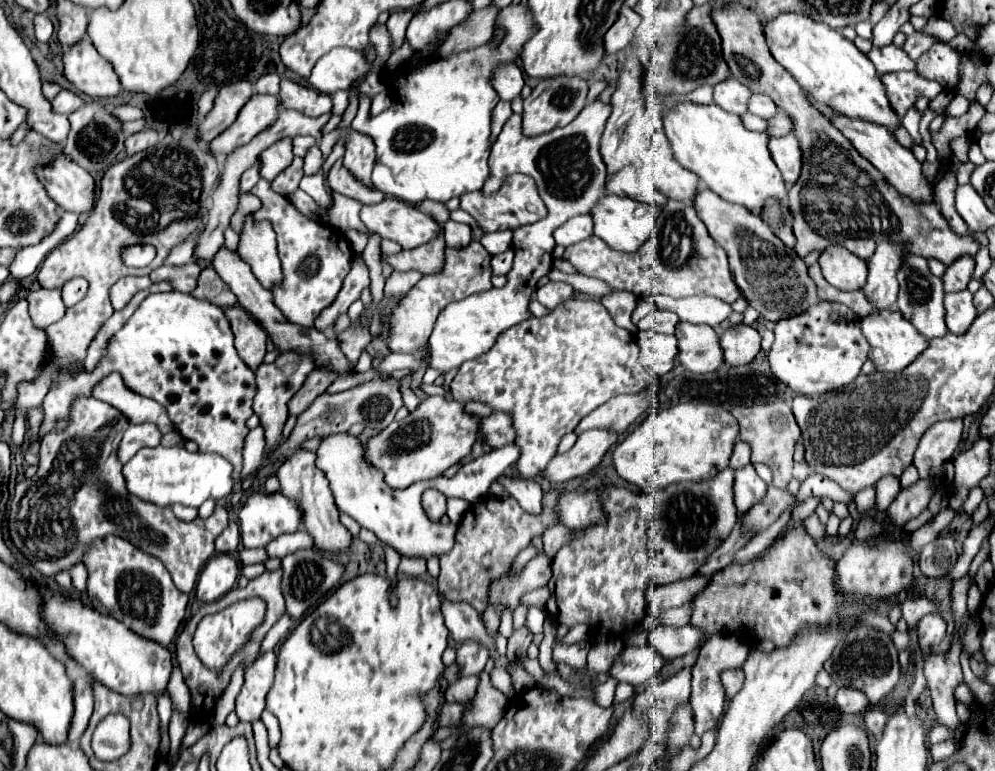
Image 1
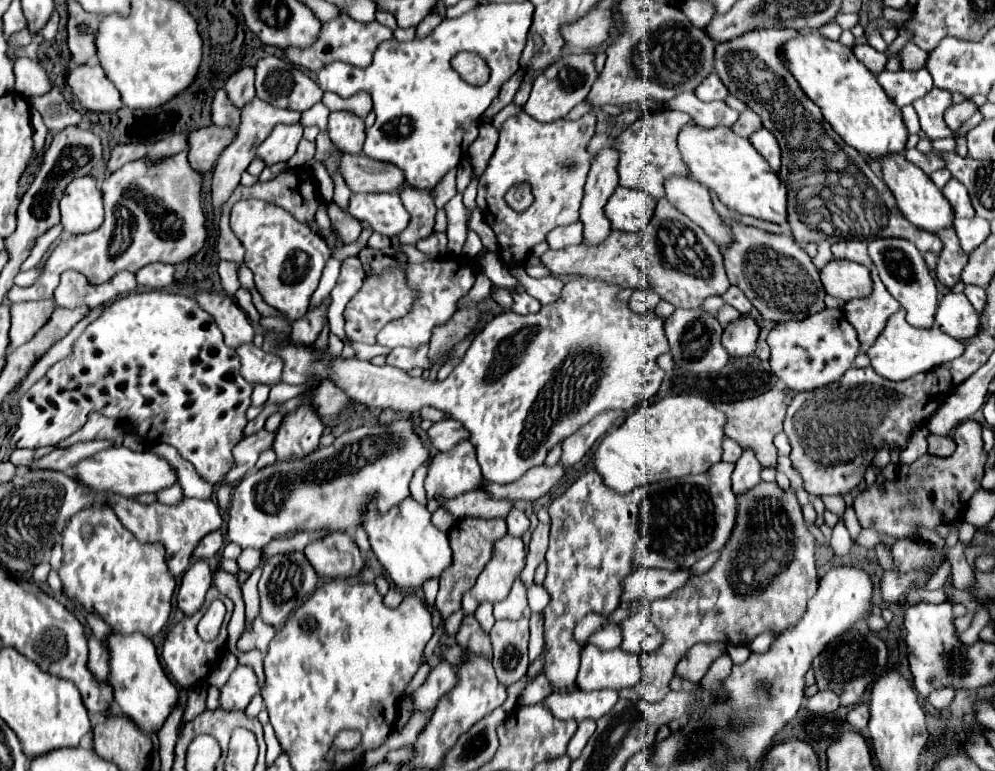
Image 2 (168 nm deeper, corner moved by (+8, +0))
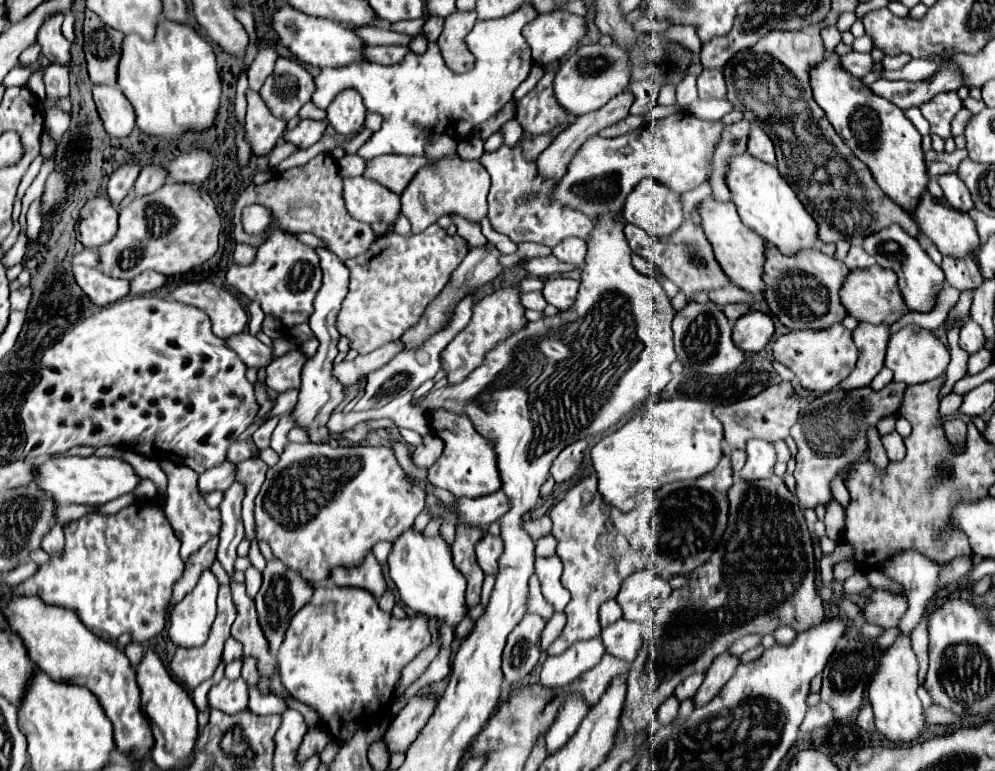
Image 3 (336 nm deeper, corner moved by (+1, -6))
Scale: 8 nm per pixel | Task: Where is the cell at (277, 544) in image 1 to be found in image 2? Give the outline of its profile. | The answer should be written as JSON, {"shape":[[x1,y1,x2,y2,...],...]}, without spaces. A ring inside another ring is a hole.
{"shape":[[246,548,246,550,242,550,242,554,238,558,238,566,240,566,240,570,252,572,252,570,256,570,256,568,262,566,262,560,264,560,264,552,262,550]]}

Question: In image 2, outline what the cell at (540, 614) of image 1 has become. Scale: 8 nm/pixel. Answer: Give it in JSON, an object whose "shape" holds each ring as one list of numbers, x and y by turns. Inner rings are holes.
{"shape":[[532,586,528,588,528,606,534,614,540,614,542,608,548,604,548,594,544,592,542,586]]}

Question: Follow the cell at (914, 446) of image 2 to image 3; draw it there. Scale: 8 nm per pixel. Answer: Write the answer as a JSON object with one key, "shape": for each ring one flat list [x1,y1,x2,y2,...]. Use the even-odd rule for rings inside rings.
{"shape":[[955,392,947,394,947,396,941,400,941,408,939,408,941,416,943,416,943,418,947,418,947,416,953,416,953,414,959,410,961,402,963,402,963,396,961,396,961,394,955,394]]}

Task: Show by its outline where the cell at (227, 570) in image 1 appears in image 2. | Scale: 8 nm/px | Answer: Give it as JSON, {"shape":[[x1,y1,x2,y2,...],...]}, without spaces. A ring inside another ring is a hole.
{"shape":[[196,560,182,576,180,590,178,590,178,608,190,616,192,612,198,612,198,608,204,602,204,596,208,588,212,586,212,566,206,560]]}

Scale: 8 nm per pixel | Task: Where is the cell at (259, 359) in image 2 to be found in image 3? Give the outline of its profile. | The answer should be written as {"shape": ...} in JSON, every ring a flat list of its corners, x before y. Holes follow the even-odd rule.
{"shape":[[241,332,241,334,227,338,225,346,233,350,247,366,259,368,259,366,269,366,271,362,271,350,249,332]]}

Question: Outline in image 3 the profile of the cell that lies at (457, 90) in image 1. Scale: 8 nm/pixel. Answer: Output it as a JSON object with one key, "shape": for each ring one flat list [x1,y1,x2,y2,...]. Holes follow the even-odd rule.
{"shape":[[519,8,517,12,495,18,495,20,477,20,473,30,467,34,465,42,473,52,475,68,465,74,455,74,445,66,445,60,439,52,439,46,429,44,425,54,409,54,403,62,395,66,381,64,349,64,341,68,323,68,315,78,315,92,311,102,325,110,331,104,331,98,343,88,355,88,363,96,365,108,369,112,379,112,385,116,381,130,359,148,359,156,371,160,381,154,405,154,405,156,423,156,423,146,427,138,435,132,447,132,455,140,463,140,475,130,481,122,497,114,507,102,513,100,517,86,529,76,533,66,531,48,521,34,521,28,537,16,535,8]]}

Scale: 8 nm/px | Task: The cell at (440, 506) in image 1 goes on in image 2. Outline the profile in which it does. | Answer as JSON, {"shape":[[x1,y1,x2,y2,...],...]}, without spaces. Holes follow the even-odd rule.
{"shape":[[462,442,450,452,438,452,430,460,430,470,424,480,428,500,450,500,480,486,482,474,476,460,476,450,470,442]]}

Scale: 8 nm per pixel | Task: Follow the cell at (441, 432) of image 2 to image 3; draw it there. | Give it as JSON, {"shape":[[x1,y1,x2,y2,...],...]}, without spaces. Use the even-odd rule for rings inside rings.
{"shape":[[427,434,423,438,423,444,413,450,411,460,419,468,431,468,433,462,441,456,441,452,443,452,443,442,439,438,435,438,433,434]]}

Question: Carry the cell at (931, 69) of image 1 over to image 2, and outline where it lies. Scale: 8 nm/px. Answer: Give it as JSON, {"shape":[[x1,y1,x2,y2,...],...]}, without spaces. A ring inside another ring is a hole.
{"shape":[[910,42,902,48,902,66,904,66,904,70,926,68,926,62,928,62,928,52,918,48,916,44]]}

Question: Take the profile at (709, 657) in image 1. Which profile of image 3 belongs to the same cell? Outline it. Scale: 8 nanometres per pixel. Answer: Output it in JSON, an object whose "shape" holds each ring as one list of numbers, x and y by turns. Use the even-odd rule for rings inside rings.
{"shape":[[693,674,693,676,689,676,689,678,685,678,677,688,675,688,675,696,679,698,679,700,685,700,685,698,691,698,697,690,699,690,699,686,701,686,701,682,703,682,703,676,701,674]]}

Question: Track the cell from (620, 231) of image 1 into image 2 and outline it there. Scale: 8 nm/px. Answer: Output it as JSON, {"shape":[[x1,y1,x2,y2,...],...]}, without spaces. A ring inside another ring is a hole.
{"shape":[[618,186,614,194,608,198,604,212,606,218,610,220,612,230,638,232,648,224,654,208,656,208,656,200,652,200,652,196,648,196,646,192,636,192]]}

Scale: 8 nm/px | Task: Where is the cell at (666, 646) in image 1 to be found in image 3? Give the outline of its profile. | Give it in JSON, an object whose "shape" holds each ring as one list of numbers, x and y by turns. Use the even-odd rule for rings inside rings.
{"shape":[[617,620,611,626,605,626,601,630,601,642,605,646,605,652,633,662,637,650,639,650,639,642,641,642,641,632,639,632,639,624,637,622,627,622,627,620]]}

